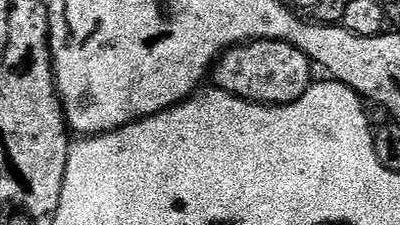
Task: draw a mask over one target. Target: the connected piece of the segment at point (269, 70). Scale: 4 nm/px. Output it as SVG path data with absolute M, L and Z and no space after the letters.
M264 38L261 42L243 42L226 50L211 70L211 82L224 94L256 102L258 106L282 106L291 104L307 92L314 81L314 67L302 50L290 42L276 42Z

